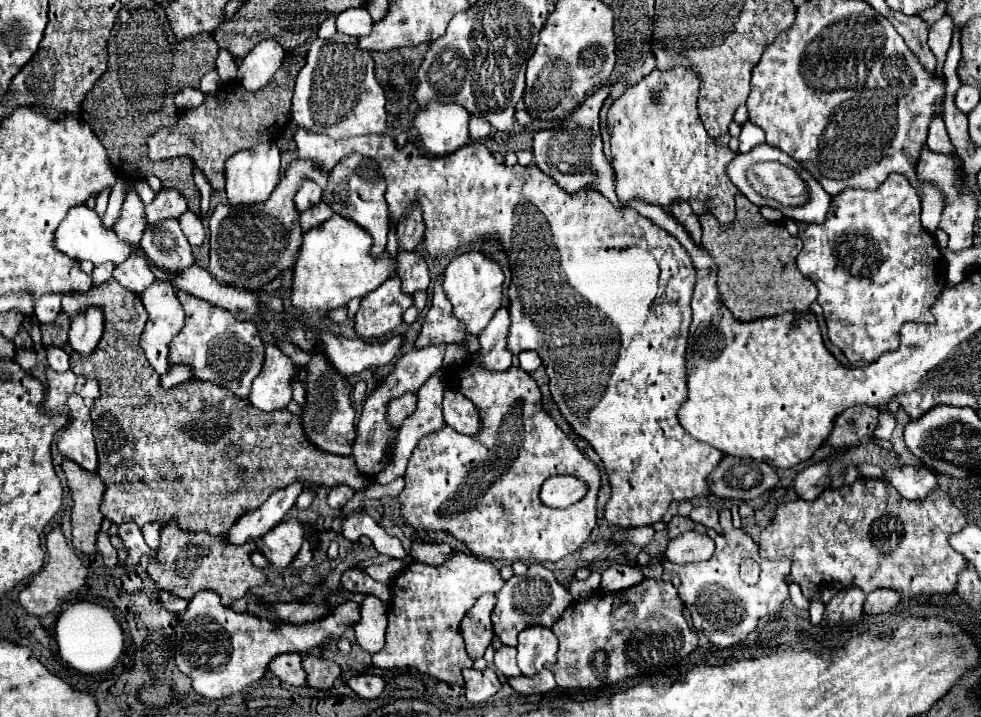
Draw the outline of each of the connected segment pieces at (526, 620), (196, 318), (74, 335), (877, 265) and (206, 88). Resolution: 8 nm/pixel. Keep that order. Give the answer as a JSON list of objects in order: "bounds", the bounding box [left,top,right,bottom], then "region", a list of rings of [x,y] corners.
[{"bounds":[492,563,572,647],"region":[[[542,563],[528,565],[528,571],[524,577],[514,575],[506,581],[502,591],[496,595],[496,607],[492,611],[492,625],[494,633],[500,637],[504,645],[516,647],[518,633],[526,627],[540,625],[540,627],[552,627],[560,617],[562,611],[572,603],[570,591],[556,581],[550,569],[546,569]]]},{"bounds":[168,291,266,399],"region":[[[178,291],[178,299],[186,311],[186,325],[170,343],[168,363],[186,363],[194,369],[196,379],[218,383],[228,391],[234,391],[240,399],[248,399],[250,385],[262,369],[266,349],[256,327],[248,321],[240,323],[230,311],[222,311],[222,307],[214,307],[204,299],[194,299],[190,293]]]},{"bounds":[68,307,104,355],"region":[[[88,307],[70,325],[70,339],[68,345],[78,355],[90,355],[94,347],[98,347],[100,337],[104,331],[104,317],[102,311],[96,307]]]},{"bounds":[796,173,946,363],"region":[[[894,173],[874,191],[846,189],[838,193],[822,225],[806,225],[798,231],[804,247],[796,257],[796,267],[818,287],[818,303],[824,309],[828,339],[842,349],[852,363],[872,363],[880,355],[894,351],[900,343],[898,331],[902,323],[934,321],[928,309],[944,289],[946,259],[934,235],[922,227],[920,213],[922,207],[916,189],[904,175]]]},{"bounds":[199,69,221,94],"region":[[[215,69],[209,71],[202,77],[199,84],[199,89],[204,94],[213,94],[218,91],[220,88],[221,81],[218,76],[218,73]]]}]

